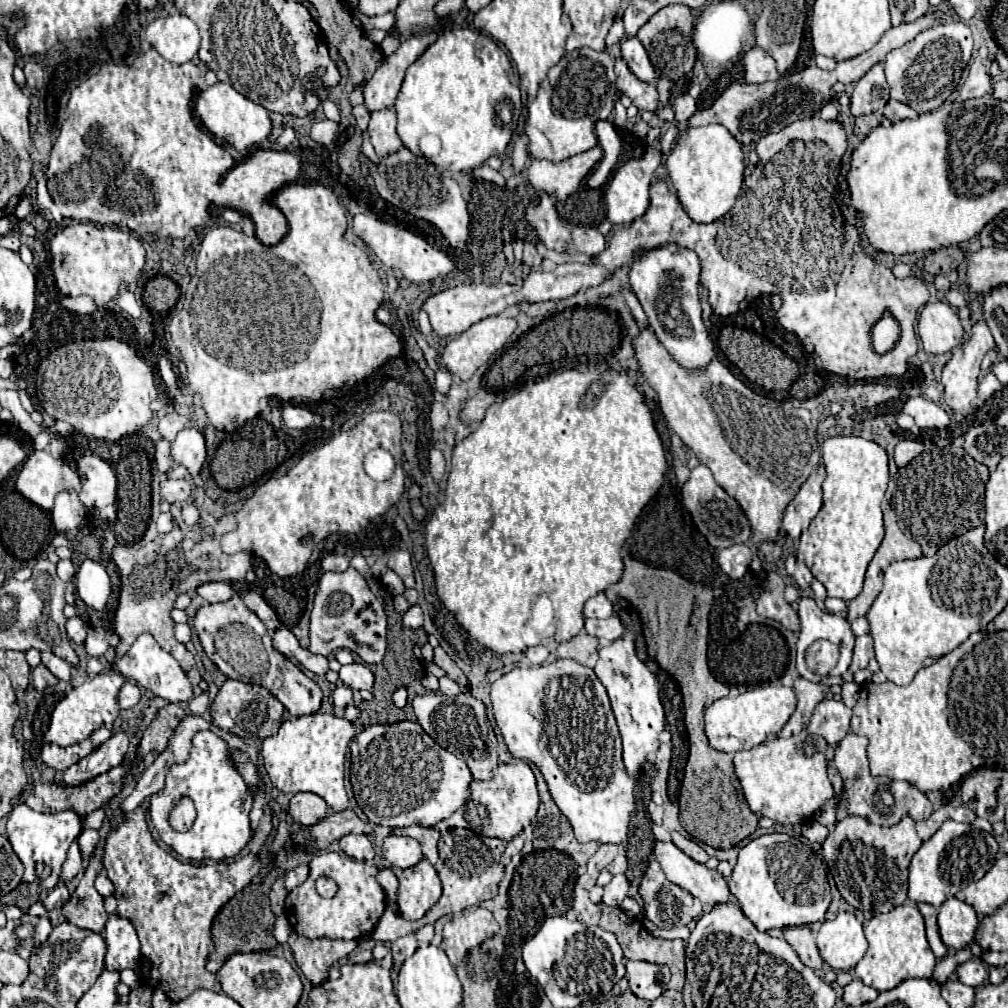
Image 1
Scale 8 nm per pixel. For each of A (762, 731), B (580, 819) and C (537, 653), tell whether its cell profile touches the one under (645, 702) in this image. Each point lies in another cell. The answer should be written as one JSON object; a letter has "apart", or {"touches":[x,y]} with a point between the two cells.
{"A":"apart","B":{"touches":[615,721]},"C":"apart"}

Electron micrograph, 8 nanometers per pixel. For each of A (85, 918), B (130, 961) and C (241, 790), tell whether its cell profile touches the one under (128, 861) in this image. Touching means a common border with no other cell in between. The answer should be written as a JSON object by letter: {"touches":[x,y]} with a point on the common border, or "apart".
{"A":{"touches":[102,859]},"B":{"touches":[135,931]},"C":{"touches":[200,861]}}

